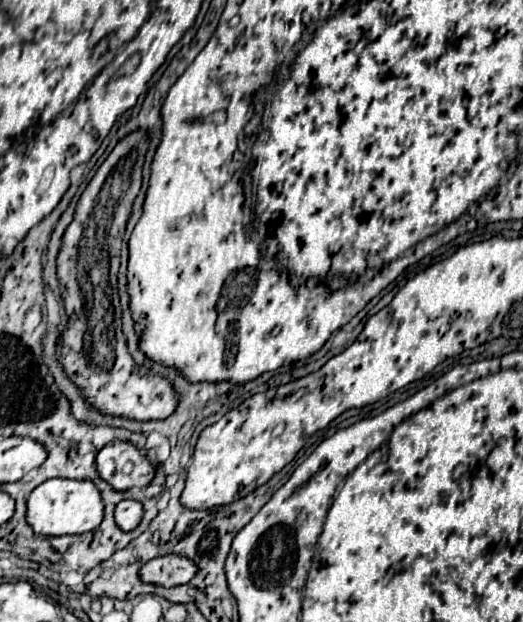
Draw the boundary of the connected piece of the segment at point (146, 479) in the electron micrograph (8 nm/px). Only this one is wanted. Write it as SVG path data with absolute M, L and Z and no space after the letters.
M130 442L104 446L96 456L96 468L102 480L120 492L144 488L154 478L154 468L148 458Z

